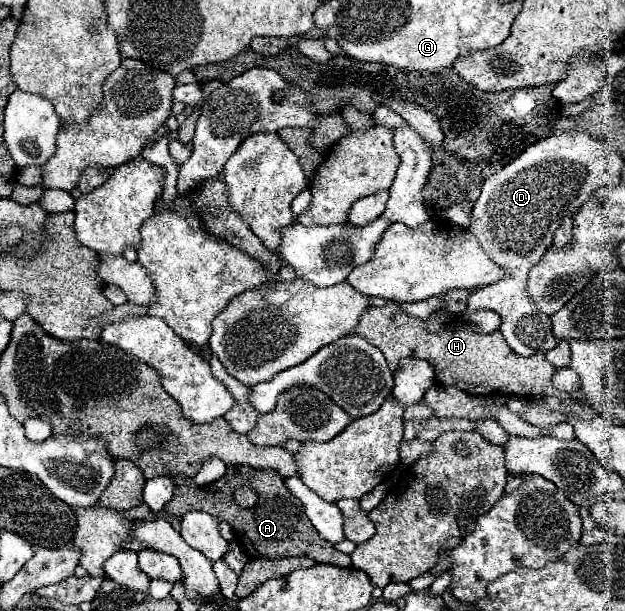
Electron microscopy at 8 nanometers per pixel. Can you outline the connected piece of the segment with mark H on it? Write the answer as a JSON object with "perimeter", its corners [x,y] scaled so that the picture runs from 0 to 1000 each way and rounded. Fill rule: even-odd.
{"perimeter":[[[618,494],[608,504],[589,504],[576,517],[576,527],[570,534],[570,543],[586,553],[592,563],[605,566],[624,599],[624,606],[634,606],[637,589],[659,583],[675,586],[691,596],[698,609],[698,625],[704,632],[726,632],[749,645],[813,645],[813,648],[835,648],[835,651],[858,651],[858,648],[890,648],[896,655],[909,655],[912,648],[890,638],[880,625],[890,602],[877,596],[870,579],[858,576],[848,586],[835,586],[826,576],[819,576],[800,543],[790,543],[787,550],[758,543],[755,534],[736,520],[723,517],[714,530],[704,534],[704,540],[688,543],[685,530],[666,517],[656,517],[646,511],[646,504],[634,494]]]}

